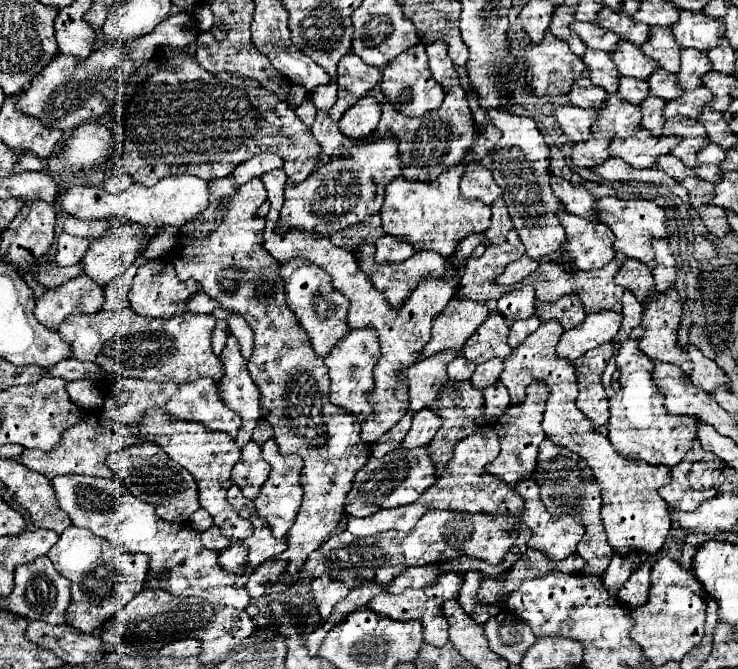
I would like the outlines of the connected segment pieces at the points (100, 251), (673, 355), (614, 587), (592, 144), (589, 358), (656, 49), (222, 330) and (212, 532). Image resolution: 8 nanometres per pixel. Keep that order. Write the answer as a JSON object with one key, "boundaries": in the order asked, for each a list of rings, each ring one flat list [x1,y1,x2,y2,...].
{"boundaries":[[[109,218,109,230,95,238,83,258,83,264,85,264,85,274,89,278,93,278,97,284,101,286,107,286,107,282,115,280,119,274,123,274,139,256,141,252,141,246,143,246,143,240,149,236,149,230,139,226,137,222,131,222,127,218]],[[675,288,663,292,663,294,655,294,645,302,645,312,643,312,643,324,645,324,645,336,639,340,639,348,643,354,647,354,653,360,659,362,667,362,667,364,675,364,681,368,681,372,685,376,691,374,691,360,687,358,687,352,677,346,677,330,681,324,681,300]],[[615,554,615,558,611,560,609,568,603,574,603,584,611,596,617,596,623,582,631,576,633,566,637,566,639,562,641,558,619,558,619,554]],[[587,140,573,144,573,162,581,168,593,168,609,158,609,140]],[[607,342,575,360,575,368,577,368,577,376,579,376,577,408,595,426,603,426,609,420,609,402,605,396,605,388,601,384,601,376,605,372,607,362,613,356,613,350,615,350,613,344]],[[657,26,657,30,653,30,651,38,641,46,641,50,643,50,643,54,647,54,655,62,659,62,659,66,663,70,679,72,679,50,681,48,675,42,669,28]],[[217,320,217,326,215,326,215,330,213,330,213,354,215,354,215,356,219,356,219,354,221,354,221,350,223,350,223,346,225,346,227,336,229,336,227,322]],[[211,526,209,530,205,530,205,532,201,534,201,542,203,542,203,546,209,548,209,550,223,550,225,546,231,544,229,538,225,538,225,536,219,534,219,528,217,528,217,526]]]}

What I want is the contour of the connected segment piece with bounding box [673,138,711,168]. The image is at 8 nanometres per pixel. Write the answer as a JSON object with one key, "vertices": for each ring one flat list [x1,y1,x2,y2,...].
{"vertices":[[683,138,679,142,679,146,673,150,673,156,677,156,687,168,695,168,697,166,697,152,705,144,711,144,711,140,707,140,707,138]]}

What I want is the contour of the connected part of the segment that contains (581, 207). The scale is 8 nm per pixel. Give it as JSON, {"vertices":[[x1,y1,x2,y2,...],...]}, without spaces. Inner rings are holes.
{"vertices":[[551,176,551,188,555,196,563,202,567,212,577,214,587,220,597,220,597,210,595,210,595,196,589,194,583,186,573,186,571,182]]}

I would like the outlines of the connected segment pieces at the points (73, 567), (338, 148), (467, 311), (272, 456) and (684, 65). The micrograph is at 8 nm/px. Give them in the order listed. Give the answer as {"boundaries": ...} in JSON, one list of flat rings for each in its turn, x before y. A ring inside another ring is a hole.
{"boundaries":[[[69,526,49,550,49,560,55,564,59,574,71,580,71,604,67,608,67,622,83,632,97,632,101,622,125,608,141,590,147,576,149,558,145,554,131,554,111,546,105,538,91,534,87,528]],[[323,110,317,112,317,118,315,118,313,126,311,126,311,134,313,134,315,140,319,142,321,150,323,150,325,154,333,156,333,158,343,158,343,156,347,156,347,154,351,152,351,148,361,142,361,140,349,140,349,138,345,138,345,136,341,134,337,122,333,122,333,120,329,118,329,114,323,112]],[[455,296,445,308,445,312,435,320,433,338,421,350,421,356,427,358,431,354,439,354,445,350,459,350,467,342,467,338,471,338,473,332,485,322,489,314,491,308,487,304]],[[269,438,261,446,261,450,263,450,263,458,271,464,271,474,269,474,267,482,263,484,263,488,261,488,261,494,253,500,253,504,257,508,257,514,269,522,273,536,283,538,287,534,287,530,293,526,295,514,299,512,299,502,303,498,303,488,299,484,303,458,299,458,299,456,281,456,277,452,277,446,275,446,273,438]],[[681,50,681,72,679,86,683,90,695,90,703,86,703,76,711,72,711,60,699,50]]]}

